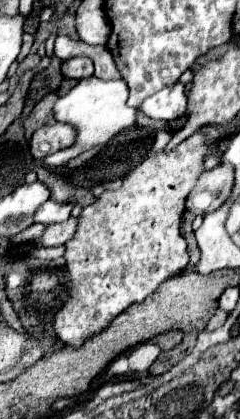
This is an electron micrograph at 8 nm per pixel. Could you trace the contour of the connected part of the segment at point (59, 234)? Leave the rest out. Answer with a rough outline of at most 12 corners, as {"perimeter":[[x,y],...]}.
{"perimeter":[[77,219],[49,225],[41,245],[65,245],[77,231]]}

